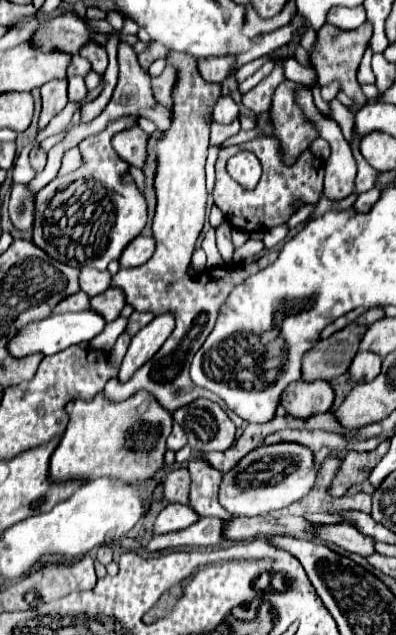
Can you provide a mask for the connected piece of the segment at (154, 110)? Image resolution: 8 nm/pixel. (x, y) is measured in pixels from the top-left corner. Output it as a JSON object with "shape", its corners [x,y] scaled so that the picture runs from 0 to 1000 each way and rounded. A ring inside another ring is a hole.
{"shape":[[[298,69],[298,101],[303,101],[303,123],[298,123],[298,135],[293,135],[293,142],[288,142],[288,151],[283,151],[278,164],[273,164],[273,167],[258,173],[258,180],[253,180],[247,186],[237,186],[227,195],[212,195],[212,198],[197,198],[197,195],[192,195],[192,198],[167,211],[167,217],[121,239],[121,258],[116,258],[116,265],[76,287],[76,299],[101,302],[126,283],[136,283],[141,274],[146,274],[146,268],[152,268],[157,246],[162,246],[177,233],[197,230],[212,217],[222,217],[222,214],[247,211],[253,205],[263,205],[268,195],[283,192],[283,186],[364,183],[364,186],[384,189],[384,192],[399,198],[404,208],[424,208],[424,202],[429,202],[429,195],[434,195],[434,173],[429,173],[429,170],[414,170],[414,167],[404,167],[404,164],[394,161],[394,154],[389,154],[389,148],[384,148],[384,135],[379,135],[379,117],[354,107],[348,91],[343,91],[343,82],[333,79],[333,72],[323,72],[323,69]]]}

